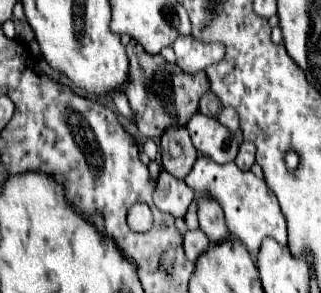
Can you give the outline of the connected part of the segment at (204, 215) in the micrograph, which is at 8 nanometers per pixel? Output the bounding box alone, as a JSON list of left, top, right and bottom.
[197,195,229,243]

